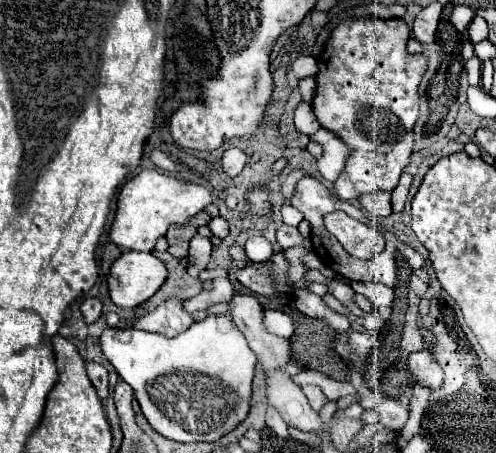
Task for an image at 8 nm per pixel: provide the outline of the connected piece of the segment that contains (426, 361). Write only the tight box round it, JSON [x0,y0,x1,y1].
[406,350,444,392]

